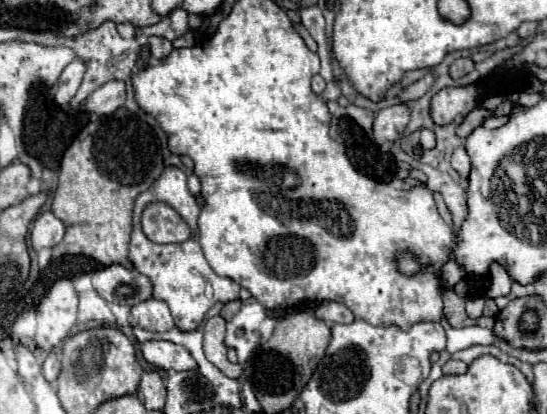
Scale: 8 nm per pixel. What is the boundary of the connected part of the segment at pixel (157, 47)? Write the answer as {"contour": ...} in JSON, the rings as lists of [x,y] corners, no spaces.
{"contour":[[[149,37],[149,45],[151,45],[151,55],[161,59],[161,57],[167,57],[171,53],[171,41],[165,39],[165,37]]]}

